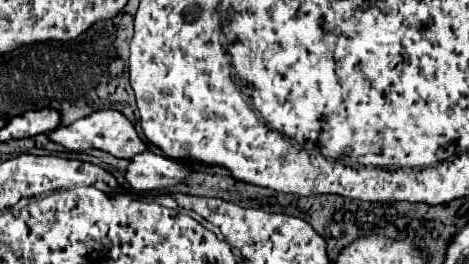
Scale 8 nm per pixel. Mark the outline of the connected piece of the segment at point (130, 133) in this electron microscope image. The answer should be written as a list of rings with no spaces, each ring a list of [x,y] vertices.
[[[97,110],[77,122],[73,122],[71,126],[59,126],[57,130],[49,132],[49,138],[61,146],[65,146],[71,152],[85,152],[89,148],[99,148],[99,150],[107,150],[109,154],[117,156],[117,158],[133,158],[139,152],[147,150],[147,144],[137,136],[135,126],[129,118],[125,118],[119,110]]]

